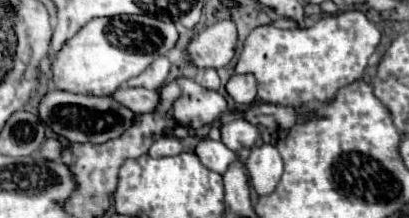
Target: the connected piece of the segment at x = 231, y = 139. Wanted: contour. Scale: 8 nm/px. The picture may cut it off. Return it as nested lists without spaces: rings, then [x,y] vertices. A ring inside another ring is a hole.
[[[244,118],[232,120],[228,124],[224,124],[220,128],[222,132],[222,142],[230,148],[230,150],[242,150],[242,148],[252,148],[256,144],[256,140],[262,134],[262,126],[260,124],[252,124]]]

